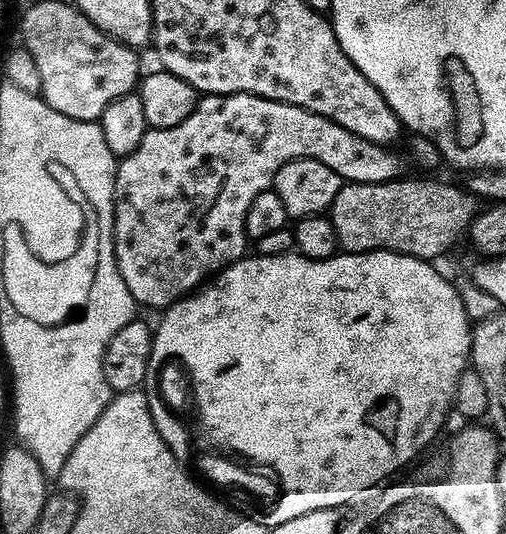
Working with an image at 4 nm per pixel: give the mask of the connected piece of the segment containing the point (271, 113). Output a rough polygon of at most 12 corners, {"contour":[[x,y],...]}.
{"contour":[[206,95],[118,162],[113,252],[170,307],[246,254],[292,159],[401,159],[302,107]]}

